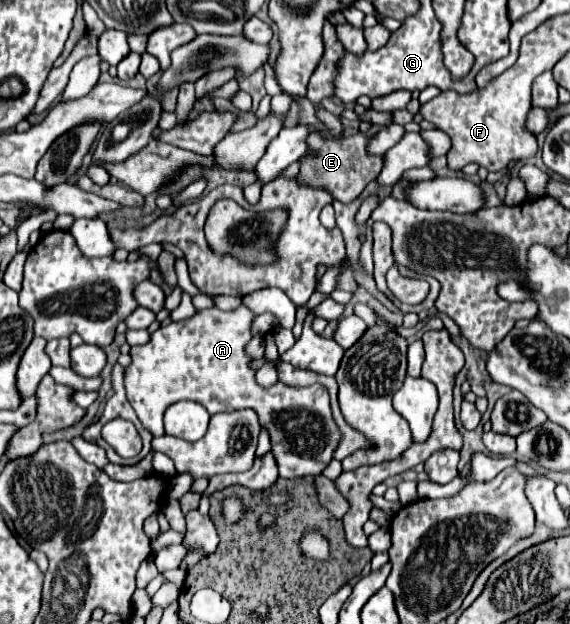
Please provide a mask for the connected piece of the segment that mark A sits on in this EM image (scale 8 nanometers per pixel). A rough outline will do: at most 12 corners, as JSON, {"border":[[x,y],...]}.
{"border":[[201,310],[131,350],[127,398],[163,436],[165,408],[251,408],[281,478],[333,460],[321,384],[255,382],[253,314]]}

